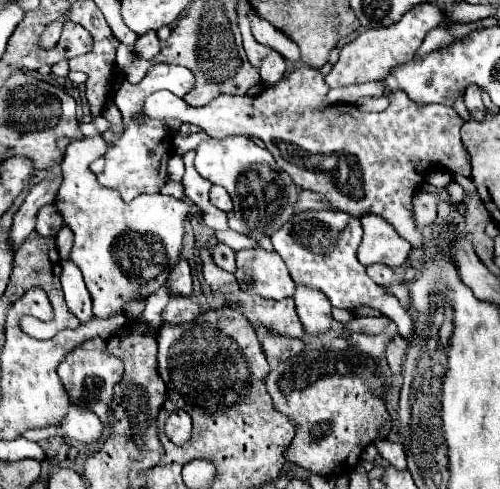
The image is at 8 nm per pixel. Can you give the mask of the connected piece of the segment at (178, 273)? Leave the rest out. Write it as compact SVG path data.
M180 258L170 270L168 286L172 294L192 294L192 270L184 258Z

